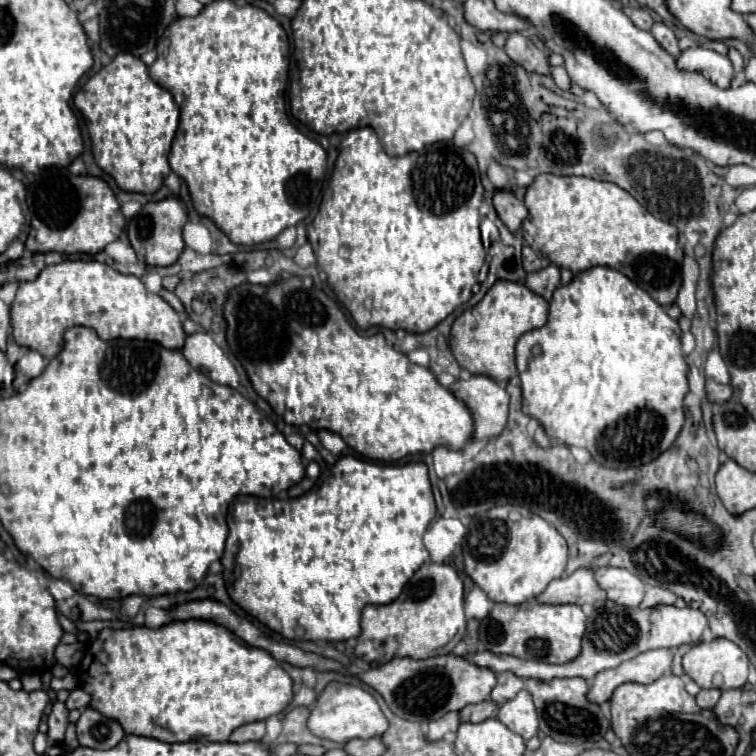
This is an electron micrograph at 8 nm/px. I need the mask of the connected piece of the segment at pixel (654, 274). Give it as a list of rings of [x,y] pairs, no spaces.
[[[539,174],[527,186],[525,206],[529,210],[528,216],[515,233],[522,235],[523,246],[527,244],[535,248],[535,252],[549,258],[555,266],[567,268],[573,274],[589,270],[593,266],[615,268],[623,272],[629,280],[639,284],[639,288],[649,292],[649,296],[661,306],[671,306],[675,302],[681,286],[681,264],[683,264],[683,250],[677,244],[677,228],[649,214],[629,192],[625,192],[617,184],[579,176]]]

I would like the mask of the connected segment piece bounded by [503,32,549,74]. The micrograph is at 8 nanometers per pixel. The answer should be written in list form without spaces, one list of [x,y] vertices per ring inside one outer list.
[[[507,34],[505,46],[503,46],[505,54],[521,64],[527,72],[537,72],[537,74],[549,74],[549,64],[545,54],[523,34]]]

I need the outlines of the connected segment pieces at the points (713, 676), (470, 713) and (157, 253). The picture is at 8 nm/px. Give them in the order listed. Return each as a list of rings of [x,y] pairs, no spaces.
[[[715,638],[711,642],[699,642],[695,644],[685,656],[683,656],[683,670],[701,686],[701,688],[719,688],[719,690],[731,690],[731,688],[743,688],[749,674],[749,660],[747,654],[731,640]]]
[[[485,700],[479,704],[469,704],[461,710],[461,722],[483,722],[497,712],[497,704],[493,700]]]
[[[165,198],[161,202],[149,202],[141,208],[137,216],[127,222],[127,236],[137,254],[143,254],[143,262],[147,266],[171,266],[177,262],[179,254],[185,248],[183,242],[183,226],[187,222],[187,214],[177,198]]]

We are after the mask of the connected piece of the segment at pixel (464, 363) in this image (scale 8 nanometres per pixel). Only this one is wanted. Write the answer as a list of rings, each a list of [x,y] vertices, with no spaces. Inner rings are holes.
[[[497,280],[491,290],[483,296],[483,300],[473,306],[471,310],[465,310],[451,326],[451,336],[449,336],[449,348],[457,360],[457,364],[467,370],[469,374],[481,374],[481,376],[491,376],[491,380],[505,384],[515,372],[515,344],[519,340],[519,336],[523,336],[525,332],[539,328],[547,322],[547,314],[549,314],[549,304],[547,300],[543,300],[543,296],[531,292],[525,284],[519,282],[509,282],[509,280]]]

